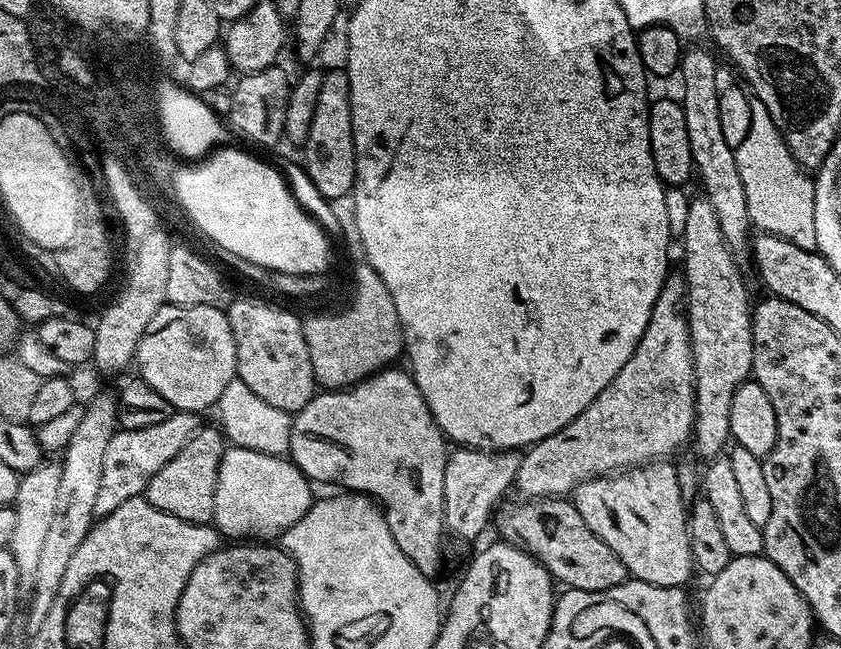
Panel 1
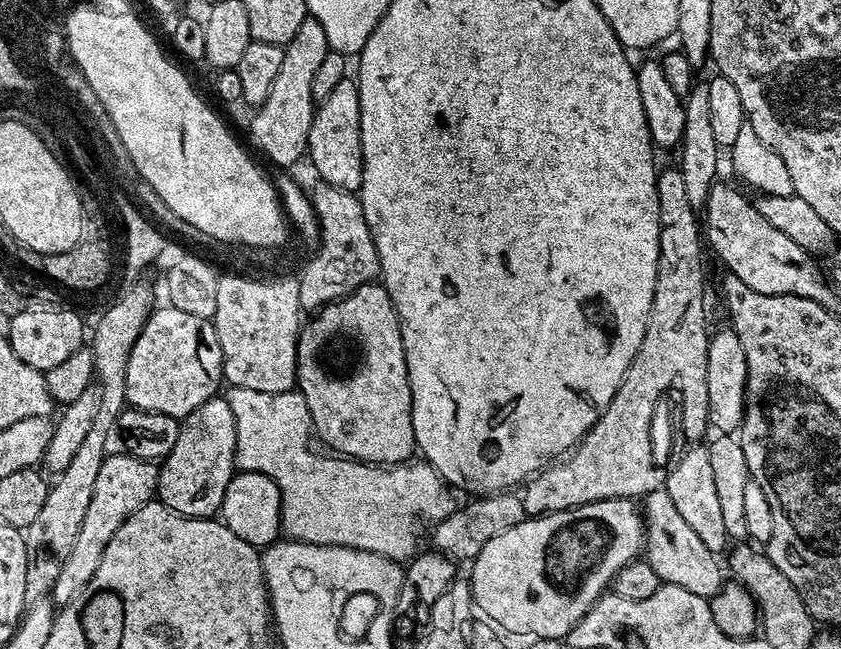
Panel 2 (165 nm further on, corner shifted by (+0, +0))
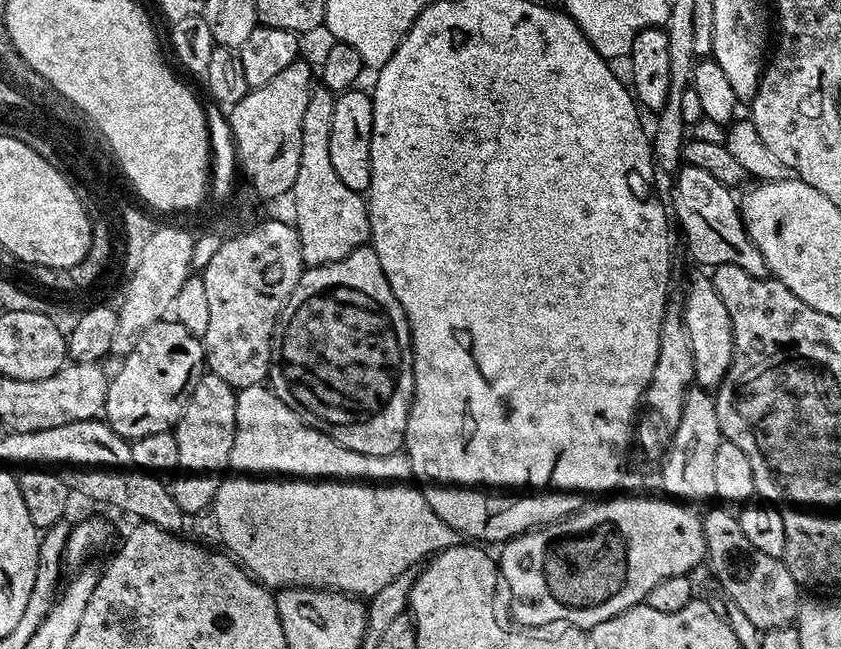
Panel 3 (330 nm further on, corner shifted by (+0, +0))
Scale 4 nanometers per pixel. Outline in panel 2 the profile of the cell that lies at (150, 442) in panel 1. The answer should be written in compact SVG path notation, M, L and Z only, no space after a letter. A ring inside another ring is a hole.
M123 450L117 452L117 456L105 455L102 470L98 470L98 478L94 481L94 495L90 497L86 518L82 518L82 530L78 530L78 538L74 541L74 550L70 550L66 563L62 565L62 570L58 574L58 582L54 582L52 587L50 599L53 605L69 604L80 593L82 586L86 586L86 582L90 582L90 578L94 578L94 570L98 570L98 565L102 562L102 554L106 554L106 546L110 542L110 538L114 538L118 526L122 526L122 522L126 522L126 518L130 518L130 514L134 514L134 510L138 510L156 496L159 467L151 460L140 460L137 456L129 456Z

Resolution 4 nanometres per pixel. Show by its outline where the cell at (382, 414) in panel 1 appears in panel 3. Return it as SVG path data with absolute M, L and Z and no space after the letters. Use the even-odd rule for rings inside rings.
M370 246L354 250L344 260L323 264L317 268L305 267L300 273L300 281L294 286L286 306L282 310L278 321L278 343L274 348L275 356L270 369L270 387L290 410L298 415L319 432L324 432L334 442L354 450L358 454L367 456L389 456L400 452L404 447L404 435L406 434L406 422L412 405L414 394L414 370L412 369L412 332L408 329L408 319L402 310L402 306L394 298L390 290L390 282L386 274L382 274L382 262L378 262L378 254Z

